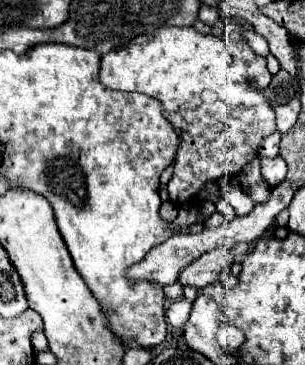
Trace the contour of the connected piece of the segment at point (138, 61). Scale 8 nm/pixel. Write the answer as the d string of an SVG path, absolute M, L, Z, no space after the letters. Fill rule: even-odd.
M165 26L153 33L143 34L125 44L124 48L116 48L101 58L99 80L111 90L125 92L141 92L149 98L157 98L163 106L163 114L179 132L179 148L175 156L173 176L169 180L169 200L175 206L183 206L197 198L199 190L213 180L219 180L229 174L239 174L245 164L249 164L257 152L261 142L275 132L275 112L269 100L263 96L263 88L271 82L271 74L265 66L265 58L251 52L247 40L231 42L221 40L217 36L199 34L195 28L173 28ZM247 80L257 82L257 90L247 86Z

